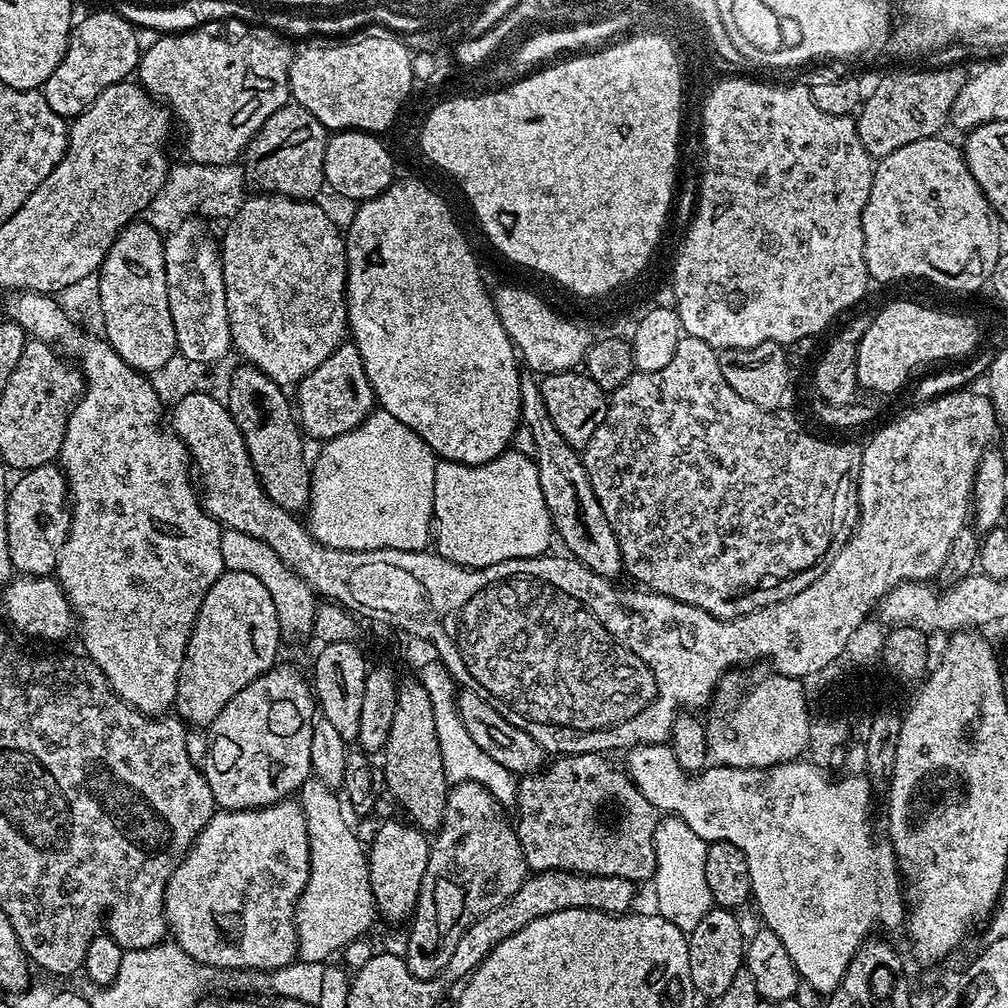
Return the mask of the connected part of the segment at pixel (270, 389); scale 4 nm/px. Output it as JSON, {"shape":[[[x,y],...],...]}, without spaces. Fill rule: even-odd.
{"shape":[[[240,362],[232,372],[232,381],[228,384],[228,413],[234,418],[242,438],[246,442],[246,450],[250,454],[250,462],[260,479],[262,490],[282,510],[300,514],[308,507],[308,499],[312,493],[312,473],[310,460],[304,457],[305,437],[294,411],[293,401],[283,392],[281,385],[270,379],[262,370],[252,364]]]}

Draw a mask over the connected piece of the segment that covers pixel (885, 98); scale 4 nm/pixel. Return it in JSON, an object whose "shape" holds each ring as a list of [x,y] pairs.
{"shape":[[[960,66],[935,67],[904,68],[901,72],[883,73],[878,90],[861,103],[856,116],[858,138],[862,138],[862,146],[866,146],[869,156],[879,158],[894,154],[894,150],[910,142],[937,135],[940,127],[949,123],[966,72]]]}

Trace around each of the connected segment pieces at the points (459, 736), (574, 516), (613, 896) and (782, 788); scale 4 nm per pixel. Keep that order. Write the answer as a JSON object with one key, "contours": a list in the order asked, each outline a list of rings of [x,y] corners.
{"contours":[[[[439,662],[428,664],[419,669],[418,679],[426,694],[430,696],[430,706],[434,706],[434,726],[438,730],[438,746],[442,750],[442,766],[446,770],[449,785],[464,782],[478,783],[488,788],[493,798],[501,805],[515,805],[518,776],[501,763],[494,762],[494,759],[470,738],[469,731],[463,726],[462,718],[459,717],[459,708],[456,705],[458,685],[447,668]]],[[[527,370],[520,374],[520,419],[534,438],[534,459],[538,478],[542,482],[542,498],[546,498],[546,510],[550,510],[555,535],[568,547],[567,555],[580,561],[594,574],[613,582],[619,581],[619,576],[624,572],[622,550],[590,486],[581,453],[572,448],[562,434],[558,434],[558,426],[554,426],[546,410],[540,380]]],[[[570,871],[535,872],[527,877],[518,892],[510,899],[467,928],[456,944],[456,950],[452,952],[448,963],[442,967],[438,975],[431,978],[431,981],[441,984],[442,993],[447,995],[452,984],[459,985],[466,980],[498,942],[504,941],[510,934],[517,933],[535,918],[545,917],[546,914],[564,909],[584,908],[597,909],[599,912],[608,912],[612,915],[625,915],[631,911],[630,906],[634,902],[636,888],[635,881],[613,876],[582,875]]],[[[667,743],[662,744],[636,744],[633,748],[627,749],[623,753],[624,761],[622,761],[622,767],[625,772],[628,773],[628,777],[634,782],[634,786],[638,786],[638,790],[642,790],[642,794],[645,795],[646,800],[653,804],[657,810],[657,813],[660,814],[671,814],[673,817],[680,817],[684,822],[694,830],[695,834],[698,834],[700,838],[704,841],[711,842],[715,840],[721,840],[722,842],[733,843],[734,846],[738,846],[739,850],[742,850],[742,853],[746,856],[746,863],[749,866],[750,870],[750,882],[752,883],[751,899],[755,902],[756,908],[760,911],[760,916],[762,919],[763,927],[769,928],[774,934],[778,934],[778,939],[782,942],[782,946],[786,946],[786,954],[790,954],[790,962],[798,970],[801,981],[810,986],[814,986],[814,990],[821,994],[831,994],[833,990],[842,982],[842,978],[846,974],[848,967],[850,966],[854,954],[861,946],[863,946],[865,940],[869,939],[873,935],[872,927],[875,924],[881,924],[884,928],[896,928],[905,923],[906,920],[906,897],[902,887],[902,877],[900,875],[900,869],[896,863],[896,855],[892,852],[891,844],[887,842],[881,842],[881,844],[875,844],[872,841],[872,791],[874,791],[873,785],[870,783],[867,775],[860,774],[860,776],[844,776],[841,780],[831,780],[822,769],[819,768],[816,764],[811,764],[808,761],[808,758],[801,758],[799,760],[791,760],[785,764],[779,764],[778,766],[770,766],[769,768],[725,768],[723,766],[709,766],[704,769],[703,772],[699,774],[689,774],[682,770],[682,766],[678,766],[678,758],[674,758],[674,750]]]]}

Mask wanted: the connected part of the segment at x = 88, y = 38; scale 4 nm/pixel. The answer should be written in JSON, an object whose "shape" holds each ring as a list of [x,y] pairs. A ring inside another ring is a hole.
{"shape":[[[116,10],[92,12],[81,20],[79,17],[68,36],[62,62],[58,62],[54,74],[46,78],[42,89],[46,102],[50,102],[50,110],[65,118],[81,116],[102,90],[129,79],[139,69],[142,55],[142,43],[136,34],[134,25]]]}

